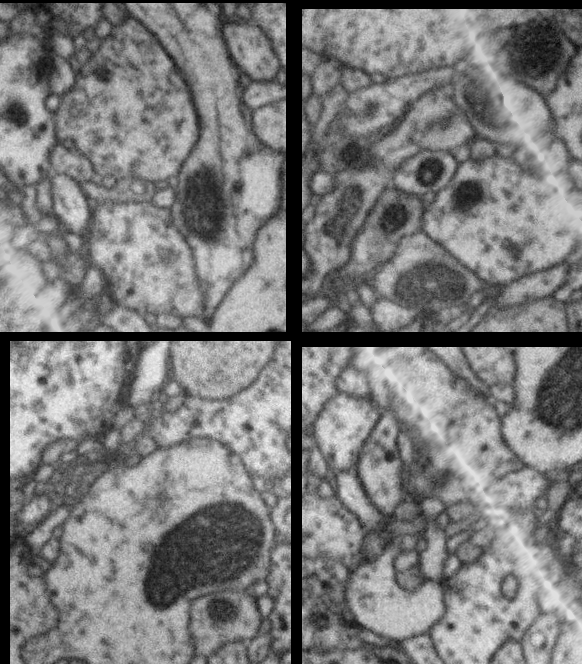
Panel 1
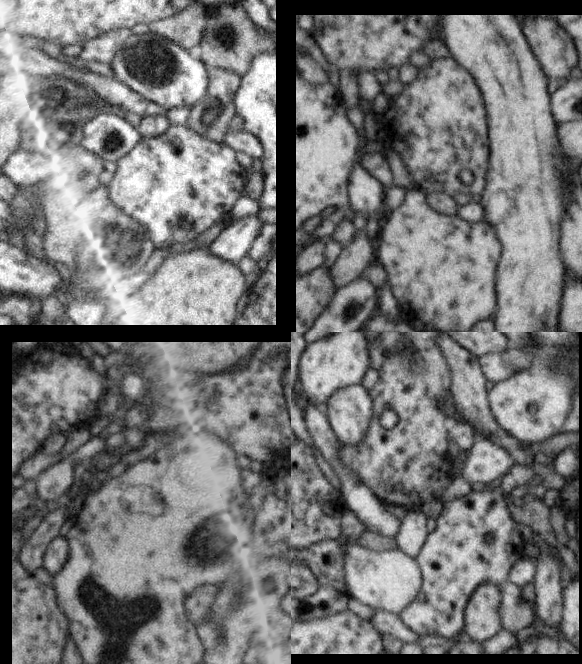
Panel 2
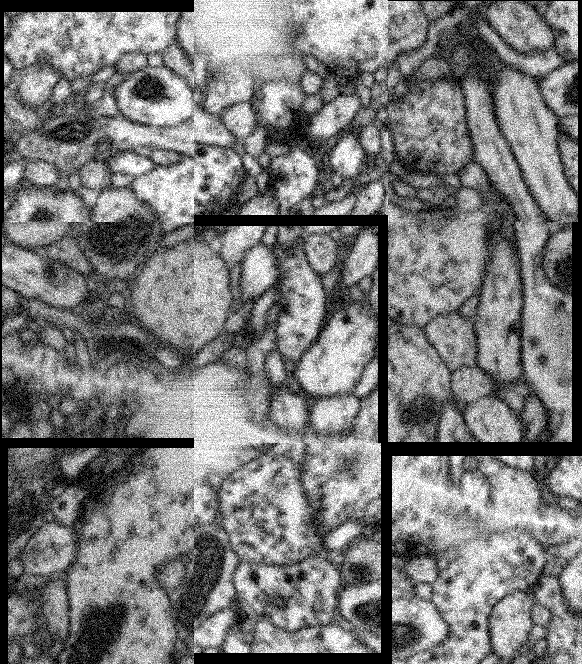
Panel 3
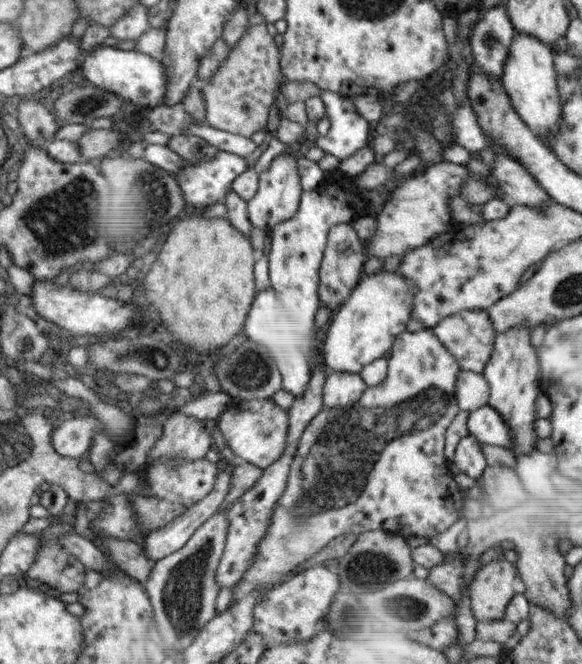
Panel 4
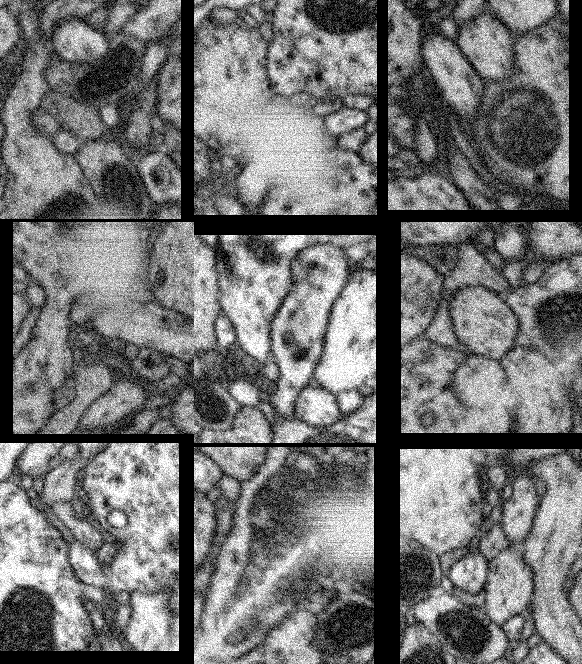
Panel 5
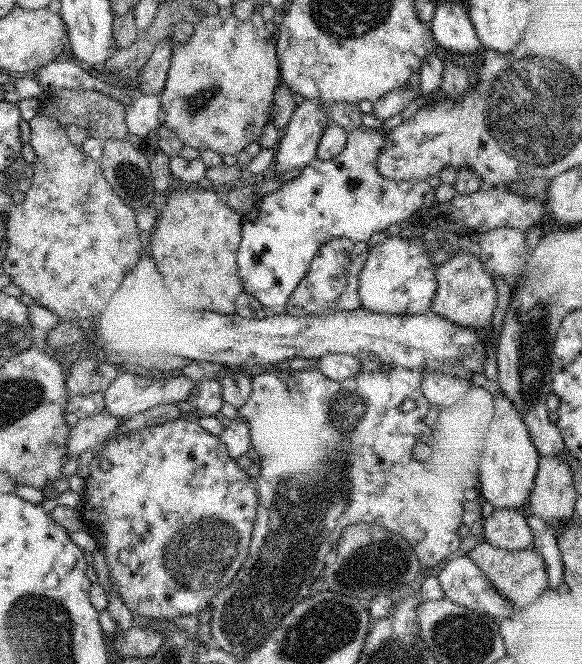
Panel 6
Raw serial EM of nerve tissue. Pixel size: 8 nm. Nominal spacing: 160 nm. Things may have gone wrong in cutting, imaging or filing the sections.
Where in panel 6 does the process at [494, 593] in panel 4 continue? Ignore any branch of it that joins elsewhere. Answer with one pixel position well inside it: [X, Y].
[521, 576]

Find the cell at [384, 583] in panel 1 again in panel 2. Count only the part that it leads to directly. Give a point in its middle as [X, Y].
[387, 581]

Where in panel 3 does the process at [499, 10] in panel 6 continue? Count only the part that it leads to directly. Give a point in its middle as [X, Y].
[531, 127]

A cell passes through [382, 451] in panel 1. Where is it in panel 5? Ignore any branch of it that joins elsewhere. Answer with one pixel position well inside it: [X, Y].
[318, 407]

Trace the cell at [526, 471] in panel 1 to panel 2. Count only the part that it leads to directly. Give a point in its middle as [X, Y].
[487, 463]

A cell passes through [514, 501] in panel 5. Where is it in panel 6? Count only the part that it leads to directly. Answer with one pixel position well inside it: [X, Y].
[506, 530]

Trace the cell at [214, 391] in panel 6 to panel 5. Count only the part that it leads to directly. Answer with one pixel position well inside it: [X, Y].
[189, 414]

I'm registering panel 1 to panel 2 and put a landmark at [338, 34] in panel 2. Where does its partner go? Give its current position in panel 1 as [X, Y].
[35, 23]

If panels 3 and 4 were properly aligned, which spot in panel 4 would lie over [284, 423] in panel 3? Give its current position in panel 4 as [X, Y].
[308, 422]

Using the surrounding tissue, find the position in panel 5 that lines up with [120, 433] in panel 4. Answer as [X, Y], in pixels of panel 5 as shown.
[125, 426]

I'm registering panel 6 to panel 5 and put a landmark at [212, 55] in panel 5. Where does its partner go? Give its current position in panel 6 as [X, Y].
[224, 60]

